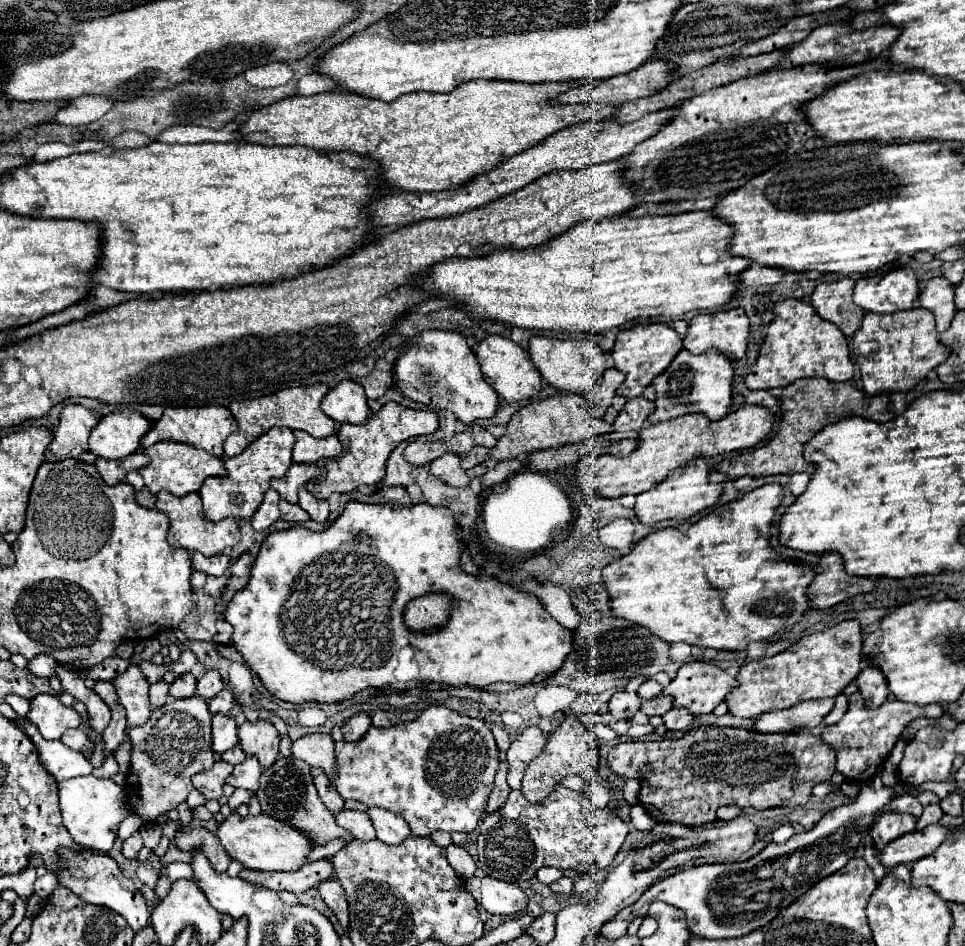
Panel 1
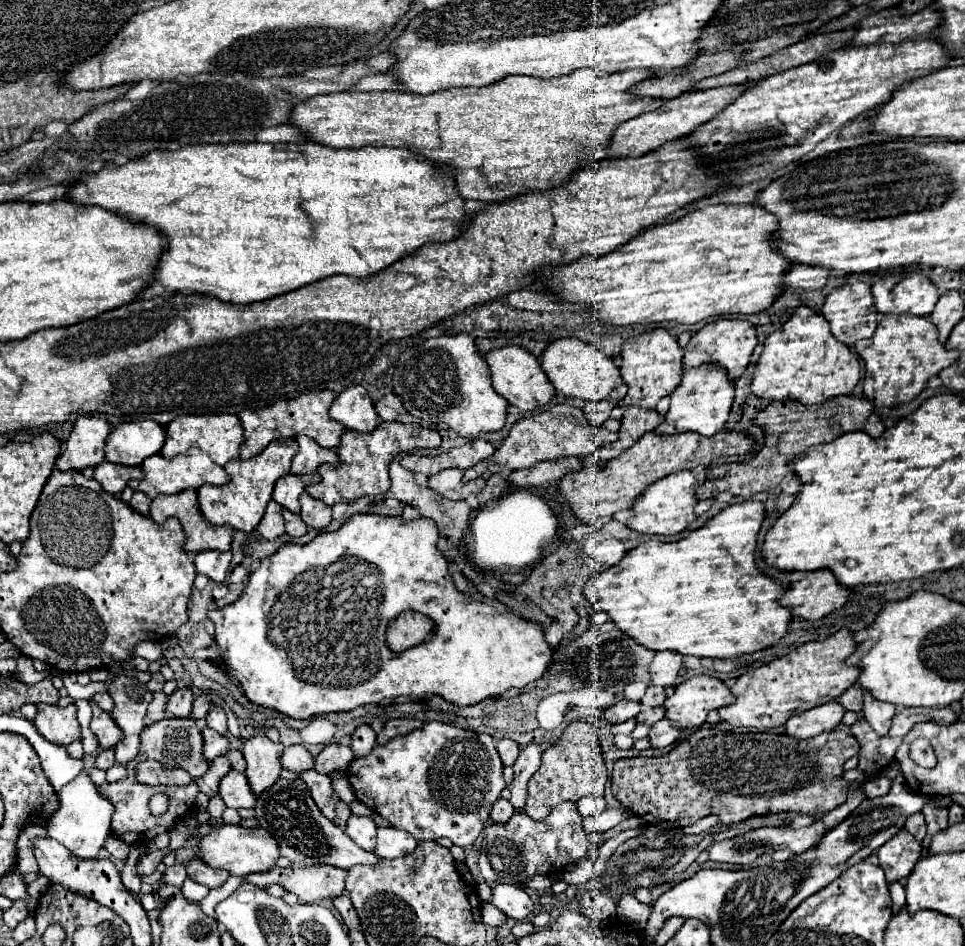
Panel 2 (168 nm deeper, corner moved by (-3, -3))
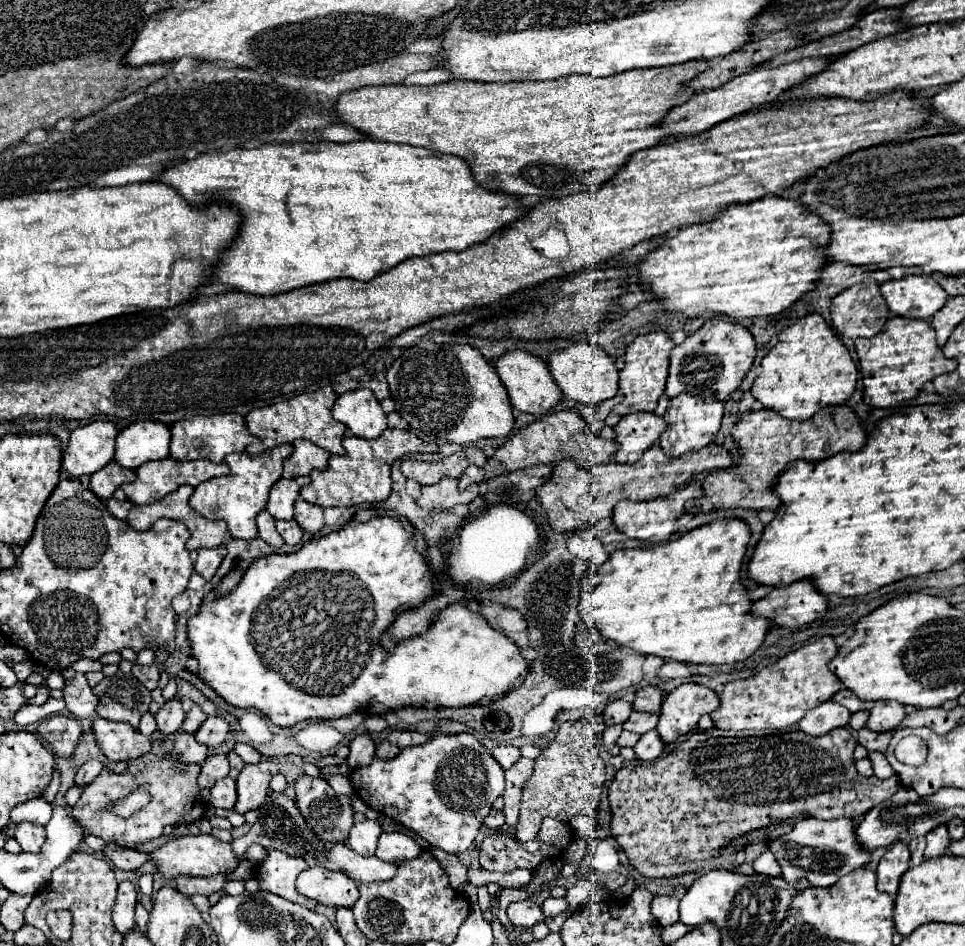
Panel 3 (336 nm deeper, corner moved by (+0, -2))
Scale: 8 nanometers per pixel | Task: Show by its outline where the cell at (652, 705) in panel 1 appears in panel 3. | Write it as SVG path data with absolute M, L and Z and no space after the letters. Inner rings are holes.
M633 711L631 717L623 723L625 731L633 731L637 735L643 735L655 727L657 727L657 715L655 713L641 713L641 711Z

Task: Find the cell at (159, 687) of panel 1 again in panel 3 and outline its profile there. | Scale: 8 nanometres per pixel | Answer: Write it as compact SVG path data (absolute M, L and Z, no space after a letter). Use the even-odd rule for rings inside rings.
M145 713L145 715L141 717L141 727L139 727L139 731L141 731L143 735L147 735L147 737L151 737L151 735L157 731L157 723L155 723L155 717L153 717L151 713Z

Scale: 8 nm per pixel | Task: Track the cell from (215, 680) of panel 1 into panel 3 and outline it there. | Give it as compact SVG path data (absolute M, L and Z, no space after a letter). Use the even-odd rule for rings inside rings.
M193 705L191 711L187 713L185 721L183 721L183 731L185 733L197 733L197 729L201 727L201 723L207 719L207 715L199 709L199 705Z

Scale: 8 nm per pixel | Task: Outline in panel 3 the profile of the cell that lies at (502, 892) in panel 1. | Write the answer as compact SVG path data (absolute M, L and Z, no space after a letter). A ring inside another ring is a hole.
M531 899L511 903L507 907L507 917L515 927L533 927L545 919L541 907L537 903L533 903Z

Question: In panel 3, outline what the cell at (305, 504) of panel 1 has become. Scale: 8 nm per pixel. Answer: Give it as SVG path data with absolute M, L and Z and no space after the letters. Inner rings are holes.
M303 499L295 501L295 517L293 519L299 523L299 527L303 531L309 531L309 533L317 533L325 525L323 509L313 503L307 503Z

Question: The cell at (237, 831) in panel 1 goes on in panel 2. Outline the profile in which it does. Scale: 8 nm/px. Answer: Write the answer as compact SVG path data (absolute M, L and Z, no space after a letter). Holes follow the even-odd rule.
M224 824L220 828L214 828L210 834L206 834L200 840L198 856L214 866L214 868L224 868L230 874L236 876L246 876L252 872L266 872L276 866L276 860L280 858L278 842L274 842L274 836L266 828L244 828L244 826L230 826Z

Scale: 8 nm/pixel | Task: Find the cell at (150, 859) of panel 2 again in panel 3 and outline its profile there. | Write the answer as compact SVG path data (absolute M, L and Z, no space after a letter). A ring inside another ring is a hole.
M107 843L103 847L103 855L117 867L117 869L123 869L123 871L135 871L137 867L141 867L143 863L147 863L147 853L141 853L141 851L135 851L135 849L125 849L125 847L119 847L119 845L111 845Z

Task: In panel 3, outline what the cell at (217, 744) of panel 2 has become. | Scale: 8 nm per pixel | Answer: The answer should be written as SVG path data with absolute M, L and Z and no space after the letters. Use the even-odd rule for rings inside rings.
M179 731L173 737L173 741L175 741L175 745L171 749L171 757L175 757L175 761L185 763L185 765L189 765L189 763L199 763L201 765L205 761L207 747L199 745L193 735L189 735L189 733L181 735L181 731Z

